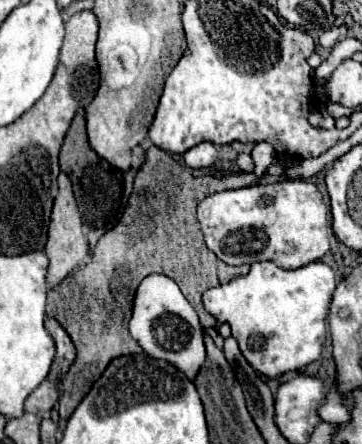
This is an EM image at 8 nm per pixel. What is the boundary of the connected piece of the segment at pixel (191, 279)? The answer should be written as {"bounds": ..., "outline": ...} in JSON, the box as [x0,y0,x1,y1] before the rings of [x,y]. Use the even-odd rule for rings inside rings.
{"bounds":[47,146,268,420],"outline":[[[150,146],[146,150],[144,166],[136,172],[134,190],[120,222],[98,240],[92,262],[74,272],[74,282],[64,280],[47,294],[47,316],[60,322],[76,346],[76,360],[66,374],[66,390],[62,390],[64,394],[60,398],[62,420],[70,418],[114,358],[142,352],[128,336],[128,316],[132,316],[132,300],[144,276],[152,272],[172,276],[172,280],[180,284],[186,300],[198,312],[202,327],[209,329],[216,326],[214,316],[202,306],[202,294],[210,286],[218,286],[218,276],[214,272],[214,260],[210,260],[210,254],[204,252],[196,206],[214,192],[252,186],[266,176],[268,172],[262,176],[256,176],[254,172],[224,172],[222,176],[194,178],[166,150],[158,146]]]}

